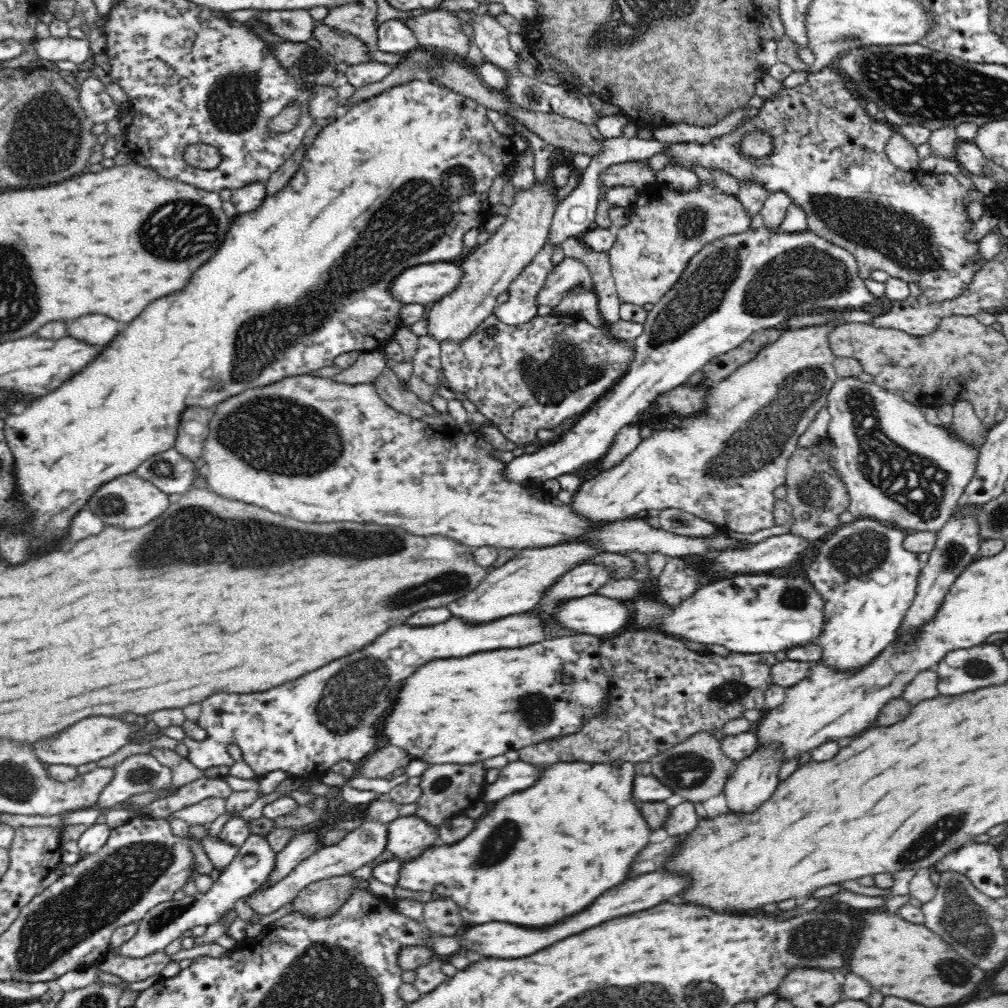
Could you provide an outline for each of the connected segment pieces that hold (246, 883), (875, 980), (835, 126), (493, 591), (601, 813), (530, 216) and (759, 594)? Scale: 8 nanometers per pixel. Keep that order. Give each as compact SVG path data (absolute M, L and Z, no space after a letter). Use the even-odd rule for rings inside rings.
M250 835L244 844L241 844L239 855L228 865L219 878L213 881L212 888L207 893L197 893L194 897L185 897L182 900L169 900L166 904L156 905L147 912L145 917L138 922L136 934L128 940L119 950L122 956L130 958L144 958L155 952L164 951L174 940L182 937L185 930L194 926L207 926L220 920L224 912L234 908L240 898L250 897L256 892L274 870L276 859L266 837Z
M868 912L862 914L860 936L848 960L850 972L870 982L876 992L884 996L898 996L924 1006L946 1006L970 996L986 972L956 954L944 939L920 924L910 924L899 914Z
M831 66L816 74L810 73L805 84L782 90L780 98L765 102L758 114L734 133L708 144L668 144L660 153L670 159L670 166L680 166L691 172L698 166L710 172L720 170L738 182L762 185L768 194L786 193L792 204L805 212L810 232L852 253L860 277L870 278L873 270L884 270L892 278L916 282L930 300L952 300L970 286L972 276L981 269L974 263L978 243L968 243L968 239L964 239L966 232L973 227L964 211L964 187L953 175L926 173L920 169L905 172L895 168L885 151L886 142L893 133L892 124L868 116L862 101ZM752 131L764 131L772 137L772 152L768 156L750 156L741 152L742 139Z
M562 544L556 548L530 548L518 551L517 555L502 566L492 569L477 588L462 598L446 604L452 616L465 622L490 622L492 619L519 615L532 610L540 596L550 589L556 580L572 569L580 560L600 555L601 551L588 544Z
M566 762L566 764L552 764L548 766L540 780L526 788L524 792L516 792L500 802L496 802L494 810L490 810L486 816L478 818L476 826L468 836L465 836L460 842L453 845L443 845L432 847L411 861L401 863L398 882L394 884L394 888L404 890L420 891L426 890L438 895L439 898L452 899L459 908L460 914L466 921L466 925L486 924L486 922L512 922L518 926L526 926L526 928L542 928L542 926L554 926L556 922L560 922L566 916L578 914L584 908L588 908L600 894L604 894L606 890L610 890L612 886L620 884L626 880L628 868L634 860L634 856L648 844L648 824L642 818L638 806L634 804L634 796L632 796L632 780L634 780L634 768L632 763L616 762L614 768L608 764L582 764L582 762Z
M547 178L543 184L536 183L529 190L517 192L515 202L505 216L506 221L462 262L460 284L440 300L428 305L425 320L430 338L440 344L446 341L459 344L479 330L483 320L495 314L500 305L498 296L508 291L510 284L547 242L556 210L555 191L556 187Z
M776 573L747 574L734 576L717 582L709 583L696 590L690 598L686 598L680 606L672 608L657 593L640 592L624 601L628 609L628 622L634 631L650 631L665 637L686 638L698 644L720 644L732 652L740 654L777 653L793 647L805 646L815 641L822 634L824 624L824 601L813 585L803 578L779 577Z

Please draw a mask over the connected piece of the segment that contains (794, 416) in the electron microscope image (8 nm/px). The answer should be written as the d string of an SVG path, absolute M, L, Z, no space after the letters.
M861 309L823 311L822 315L827 317L826 322L782 332L778 340L775 340L768 348L760 350L758 358L753 358L744 363L744 366L740 366L732 376L728 376L726 380L722 380L722 382L718 382L716 386L712 386L710 392L708 392L708 402L706 402L708 410L706 410L702 416L694 416L694 418L684 420L684 422L676 428L676 432L668 432L668 430L658 430L658 432L654 432L651 436L643 438L641 443L634 448L632 452L626 455L626 458L622 458L620 462L612 465L608 469L602 470L602 472L593 479L584 480L584 483L580 485L580 488L577 490L571 502L571 507L574 511L582 515L582 517L594 521L594 523L610 523L611 521L623 520L624 518L632 519L632 516L636 516L640 511L648 511L650 508L654 508L654 510L658 511L662 511L662 508L679 508L682 511L701 518L701 520L709 524L718 526L722 531L732 531L733 533L742 533L745 535L751 535L774 526L773 513L774 503L776 501L774 498L774 490L776 490L778 486L785 484L787 475L786 467L789 458L796 452L796 448L798 448L798 438L804 434L804 430L808 428L808 424L814 422L818 410L826 406L828 402L828 393L831 391L832 385L836 382L836 379L838 379L834 368L834 361L837 356L830 348L829 334L837 326L850 323L869 323L873 318L871 314Z

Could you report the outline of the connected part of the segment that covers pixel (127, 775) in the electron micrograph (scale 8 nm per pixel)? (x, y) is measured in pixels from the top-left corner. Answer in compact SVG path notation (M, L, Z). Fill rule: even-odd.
M150 752L132 754L116 764L112 771L112 780L99 798L99 806L103 809L127 803L134 795L172 787L174 772L160 764Z

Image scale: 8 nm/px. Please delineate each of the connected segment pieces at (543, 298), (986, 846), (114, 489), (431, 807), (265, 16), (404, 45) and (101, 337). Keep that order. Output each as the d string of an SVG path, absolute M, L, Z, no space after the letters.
M565 257L548 275L544 286L536 296L536 306L555 307L568 290L576 284L585 286L587 290L594 292L597 285L592 281L586 265L578 260Z
M970 842L949 852L930 868L931 873L941 875L946 871L962 874L972 886L990 898L1004 898L1006 894L1006 872L1000 862L1000 853L989 842Z
M133 473L119 476L103 484L90 498L84 504L84 509L90 510L90 513L98 516L105 527L114 526L119 530L140 528L140 526L148 524L150 520L158 518L169 505L168 495L165 492Z
M482 761L471 765L431 764L421 775L419 786L422 794L416 802L417 816L438 827L446 819L466 812L480 800L486 790L484 784L488 784L488 782L485 782L484 772Z
M268 10L258 16L270 32L286 42L307 42L313 37L316 21L308 10Z
M393 18L379 24L376 49L392 54L407 54L418 46L416 35L405 20Z
M100 314L84 316L68 326L68 336L76 336L76 340L84 340L84 343L94 345L101 350L108 346L118 334L116 320Z

